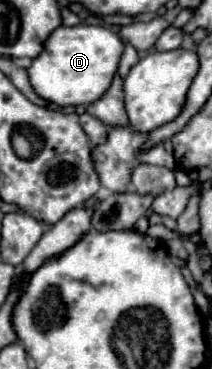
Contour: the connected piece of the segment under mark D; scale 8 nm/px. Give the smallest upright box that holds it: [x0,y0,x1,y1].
[28,24,122,106]

